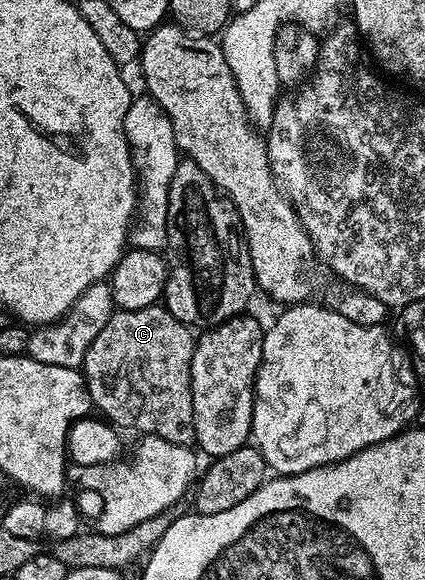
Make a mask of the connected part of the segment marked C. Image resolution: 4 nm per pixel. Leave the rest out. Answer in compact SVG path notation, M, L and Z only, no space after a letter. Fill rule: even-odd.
M158 304L147 308L139 308L138 310L117 310L109 317L107 324L103 324L103 332L99 332L99 336L95 336L95 340L91 340L91 348L87 348L87 356L83 363L83 373L85 375L85 387L89 389L90 403L96 409L98 406L102 410L100 413L117 428L126 426L129 430L138 430L136 433L141 436L154 434L171 444L192 447L195 442L196 432L192 418L192 376L189 371L189 365L192 362L194 343L194 331L190 327L184 326L179 320L175 320L175 316L171 316L171 312L165 309L164 305Z

